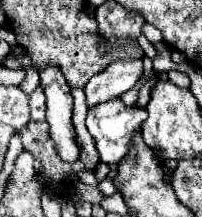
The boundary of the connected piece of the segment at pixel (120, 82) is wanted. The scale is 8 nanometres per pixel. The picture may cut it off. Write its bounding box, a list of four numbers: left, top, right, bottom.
[84,57,142,107]

